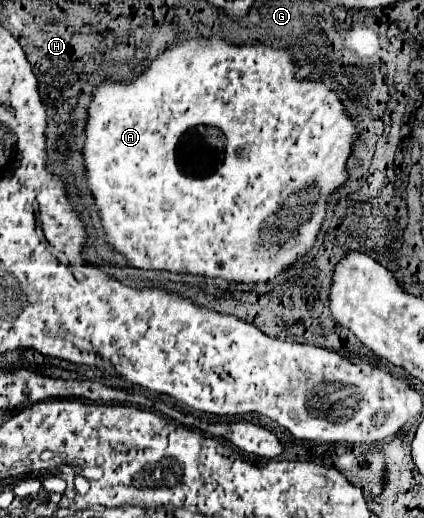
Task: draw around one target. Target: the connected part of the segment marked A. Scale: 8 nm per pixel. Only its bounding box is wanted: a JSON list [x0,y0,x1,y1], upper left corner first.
[83,36,359,284]

